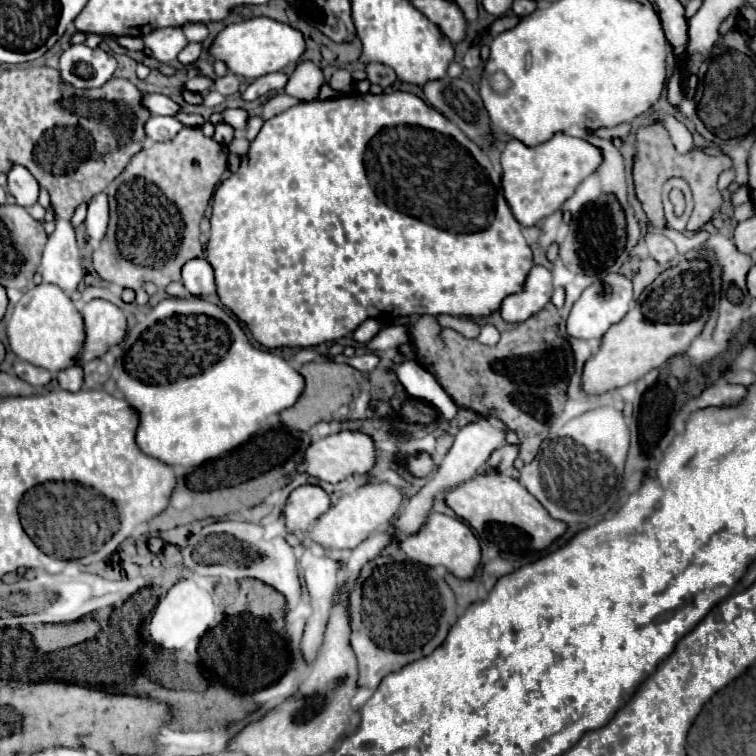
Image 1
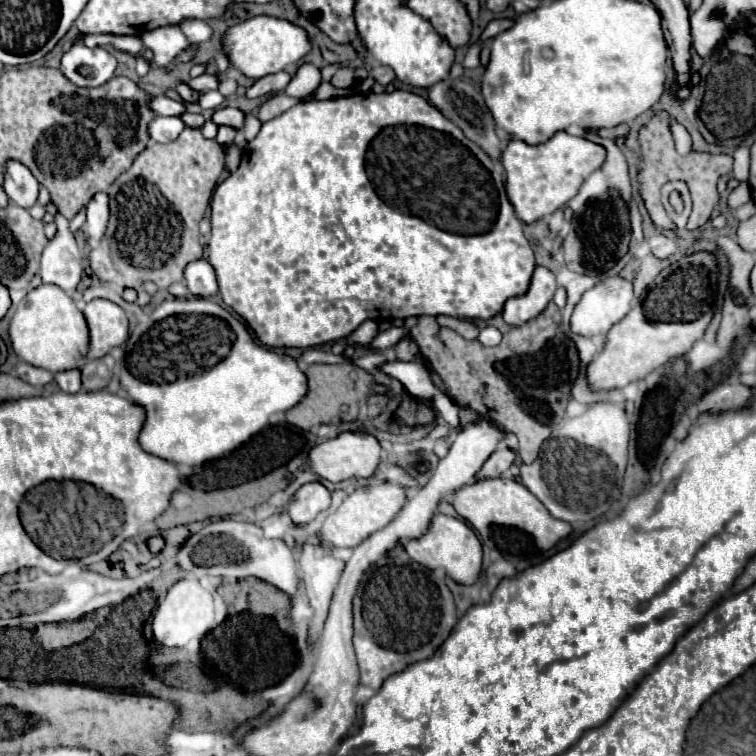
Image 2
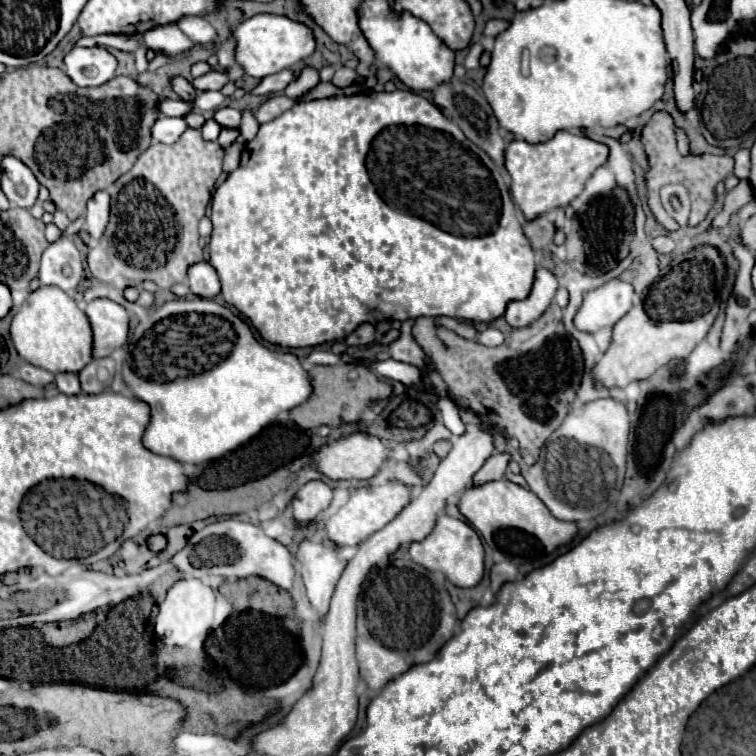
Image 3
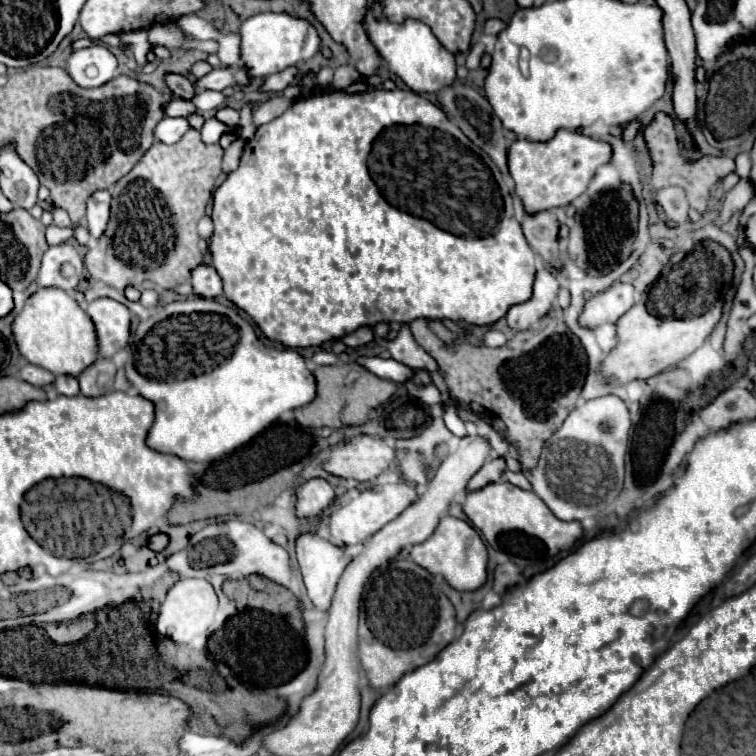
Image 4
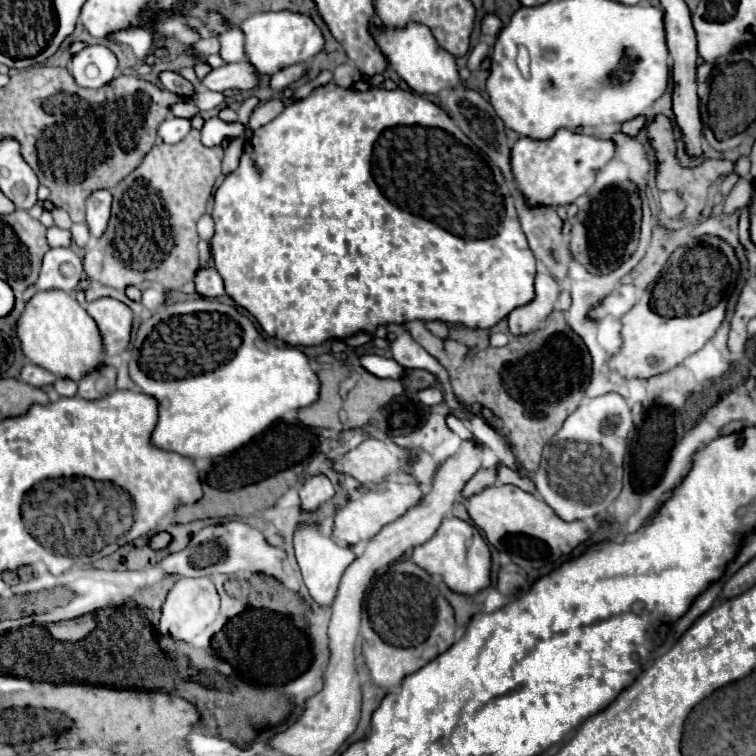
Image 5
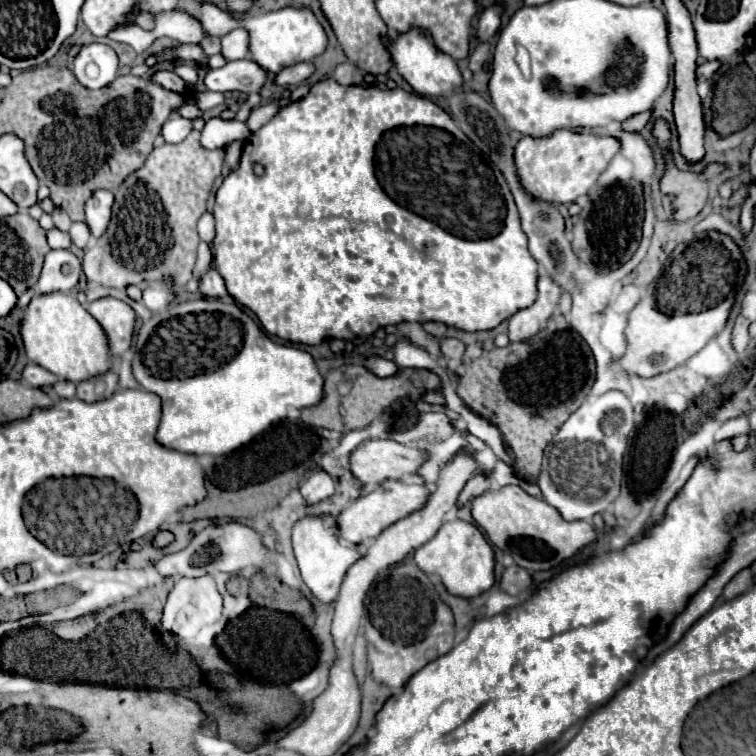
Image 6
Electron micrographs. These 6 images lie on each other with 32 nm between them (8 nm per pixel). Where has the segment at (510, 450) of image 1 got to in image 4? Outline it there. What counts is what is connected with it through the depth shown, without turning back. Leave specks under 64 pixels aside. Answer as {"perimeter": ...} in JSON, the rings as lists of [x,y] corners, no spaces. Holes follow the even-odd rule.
{"perimeter":[[[494,460],[494,462],[490,462],[490,464],[486,464],[486,466],[482,466],[472,478],[470,478],[470,482],[468,482],[468,486],[466,486],[466,492],[474,492],[474,490],[480,490],[480,488],[484,488],[484,486],[488,486],[488,484],[492,484],[492,482],[498,482],[500,480],[500,472],[504,470],[506,466],[504,466],[504,460]]]}

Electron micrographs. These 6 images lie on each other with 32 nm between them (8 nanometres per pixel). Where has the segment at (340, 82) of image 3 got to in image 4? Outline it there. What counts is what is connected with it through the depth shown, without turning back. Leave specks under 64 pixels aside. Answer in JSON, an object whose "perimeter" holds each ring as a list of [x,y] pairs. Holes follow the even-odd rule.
{"perimeter":[[[344,64],[344,66],[338,66],[338,68],[334,70],[334,80],[332,80],[332,86],[334,86],[334,88],[344,90],[344,88],[348,88],[350,84],[354,84],[358,78],[360,78],[360,72],[358,72],[354,66]]]}

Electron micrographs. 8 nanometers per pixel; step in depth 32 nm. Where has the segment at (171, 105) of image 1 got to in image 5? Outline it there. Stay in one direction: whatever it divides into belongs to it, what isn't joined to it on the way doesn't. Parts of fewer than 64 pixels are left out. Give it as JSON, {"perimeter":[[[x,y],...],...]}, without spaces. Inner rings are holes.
{"perimeter":[[[184,98],[184,100],[180,100],[178,104],[172,106],[172,114],[182,116],[182,118],[194,118],[198,114],[198,108],[196,108],[196,104],[192,100]]]}

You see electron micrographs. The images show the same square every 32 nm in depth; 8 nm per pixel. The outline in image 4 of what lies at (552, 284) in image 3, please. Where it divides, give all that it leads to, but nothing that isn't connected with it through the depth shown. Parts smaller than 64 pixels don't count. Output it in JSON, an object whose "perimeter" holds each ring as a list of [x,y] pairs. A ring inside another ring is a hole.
{"perimeter":[[[540,268],[536,272],[532,298],[528,302],[524,302],[524,304],[512,306],[510,312],[506,314],[508,326],[514,332],[530,330],[532,326],[536,326],[536,322],[540,318],[544,318],[548,314],[548,310],[552,308],[552,304],[556,302],[558,288],[560,288],[558,280],[552,276],[552,272],[548,272],[546,268]]]}

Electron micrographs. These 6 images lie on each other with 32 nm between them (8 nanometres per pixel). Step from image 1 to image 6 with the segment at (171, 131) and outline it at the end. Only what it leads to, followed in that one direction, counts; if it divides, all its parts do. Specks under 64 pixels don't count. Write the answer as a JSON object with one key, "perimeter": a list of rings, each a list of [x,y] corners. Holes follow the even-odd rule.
{"perimeter":[[[174,114],[164,126],[162,126],[162,136],[166,142],[182,142],[192,130],[192,120],[188,118],[182,118],[180,114]]]}

